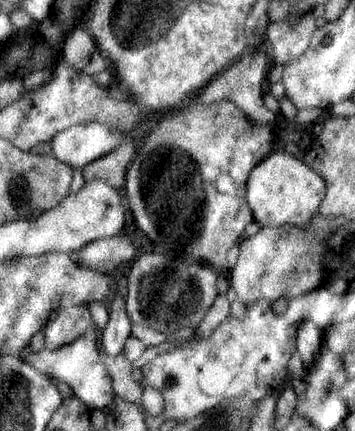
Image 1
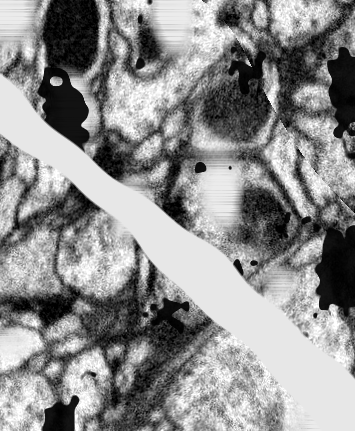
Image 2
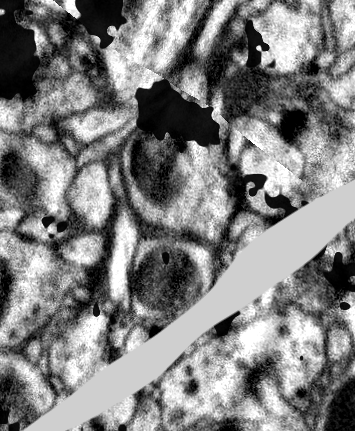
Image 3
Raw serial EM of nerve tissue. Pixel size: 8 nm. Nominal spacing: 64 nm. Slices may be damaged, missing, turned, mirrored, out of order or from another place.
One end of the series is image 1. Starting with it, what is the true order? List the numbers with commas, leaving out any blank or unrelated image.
1, 3, 2

